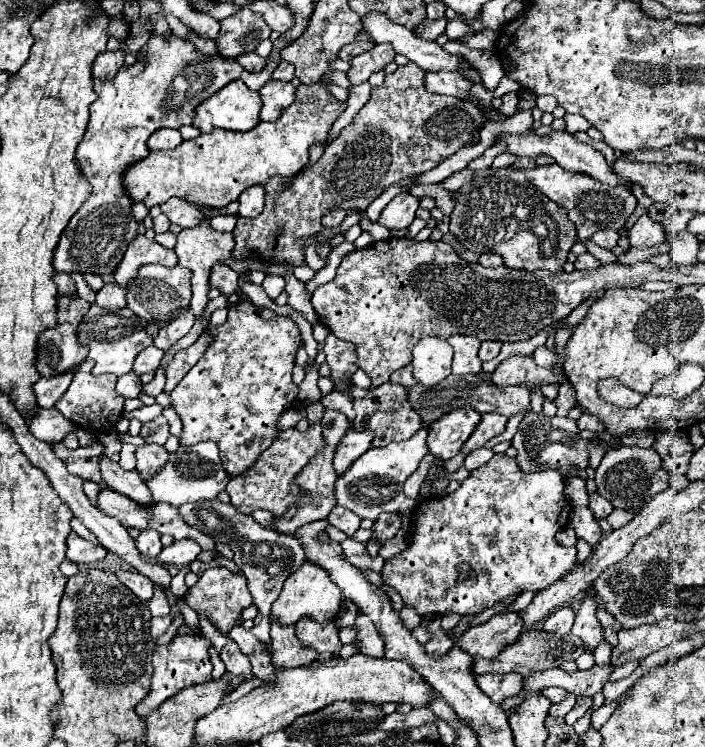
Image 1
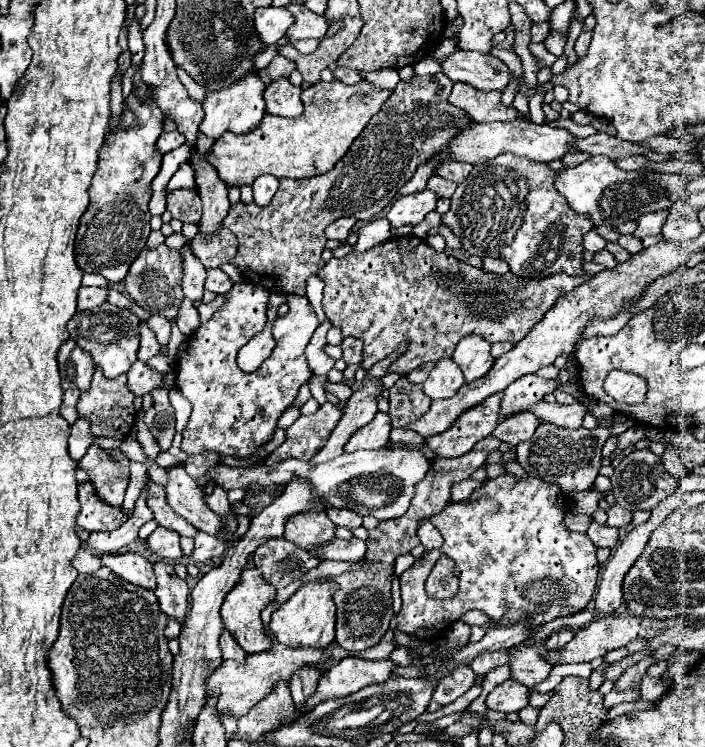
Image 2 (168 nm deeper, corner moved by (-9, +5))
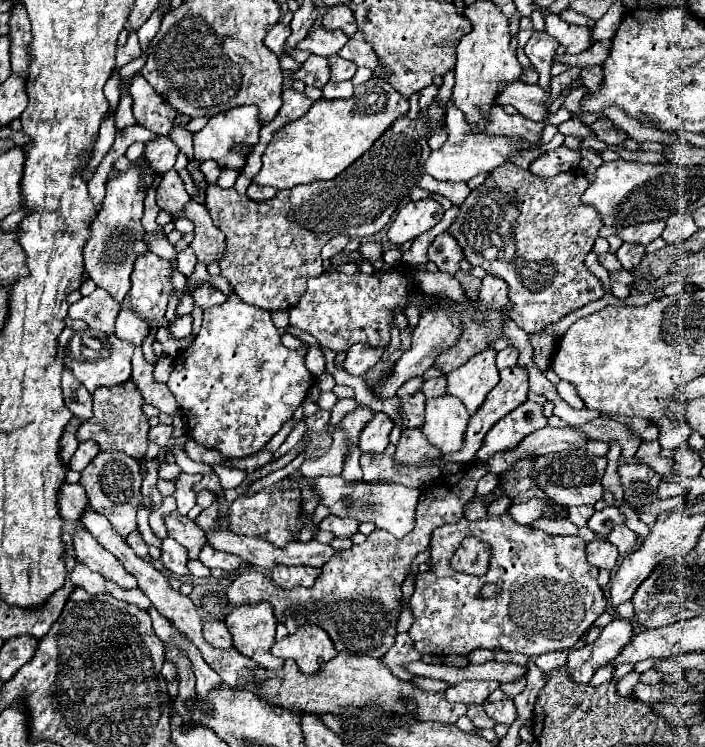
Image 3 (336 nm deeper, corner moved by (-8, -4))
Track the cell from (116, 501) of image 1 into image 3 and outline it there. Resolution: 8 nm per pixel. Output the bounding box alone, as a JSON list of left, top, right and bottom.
[59,482,87,524]

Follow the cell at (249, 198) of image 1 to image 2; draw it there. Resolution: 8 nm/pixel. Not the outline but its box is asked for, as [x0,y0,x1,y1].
[252,175,278,207]

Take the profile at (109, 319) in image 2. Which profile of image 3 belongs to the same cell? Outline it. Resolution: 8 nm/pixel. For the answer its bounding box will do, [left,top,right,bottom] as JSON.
[57,320,135,392]

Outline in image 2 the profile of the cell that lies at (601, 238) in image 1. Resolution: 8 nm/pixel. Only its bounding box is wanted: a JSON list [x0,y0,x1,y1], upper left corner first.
[618,235,642,255]

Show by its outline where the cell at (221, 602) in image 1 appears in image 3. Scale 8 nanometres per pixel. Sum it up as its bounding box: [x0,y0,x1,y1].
[225,600,283,670]

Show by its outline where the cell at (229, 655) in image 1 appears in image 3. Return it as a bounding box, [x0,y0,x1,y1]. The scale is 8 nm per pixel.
[203,622,233,650]

